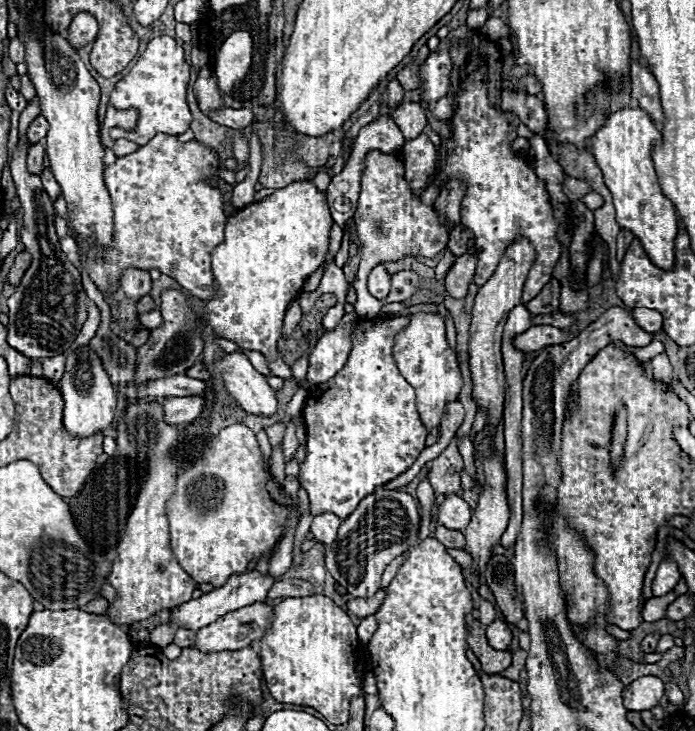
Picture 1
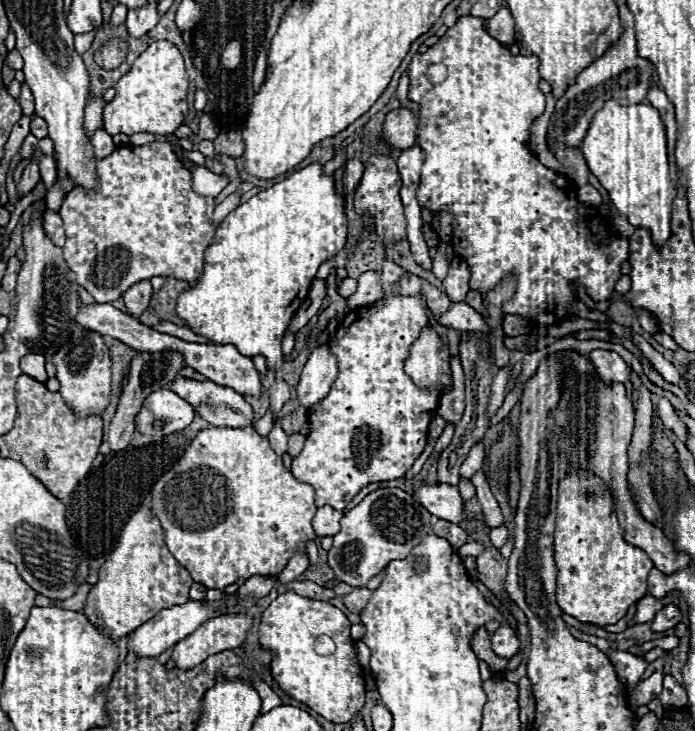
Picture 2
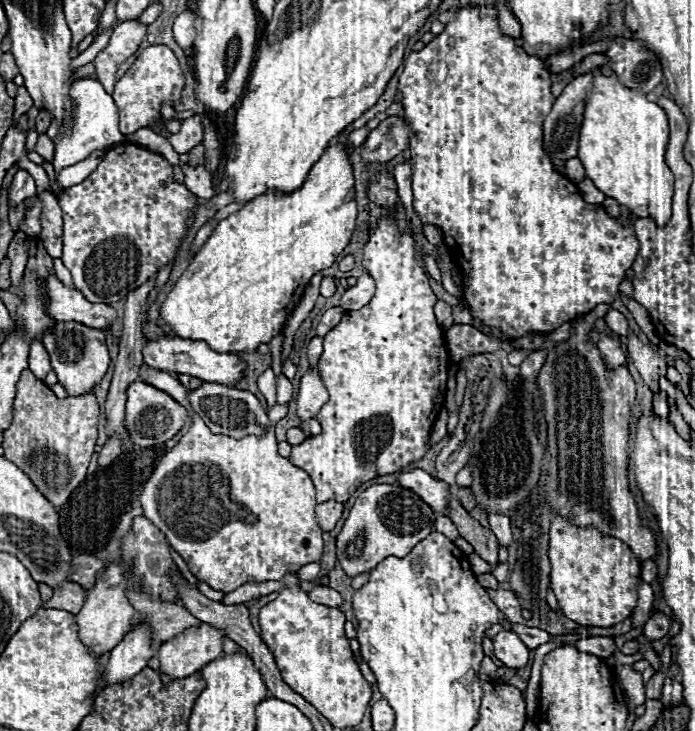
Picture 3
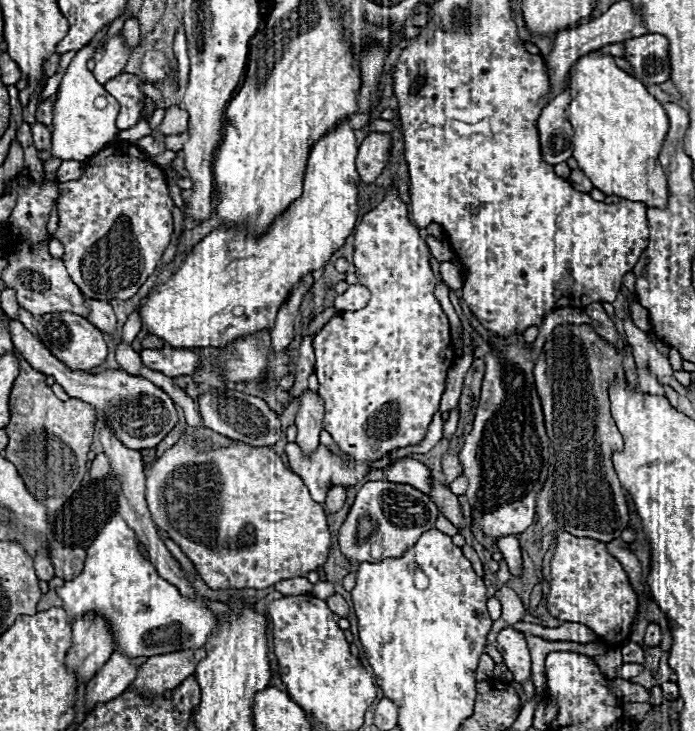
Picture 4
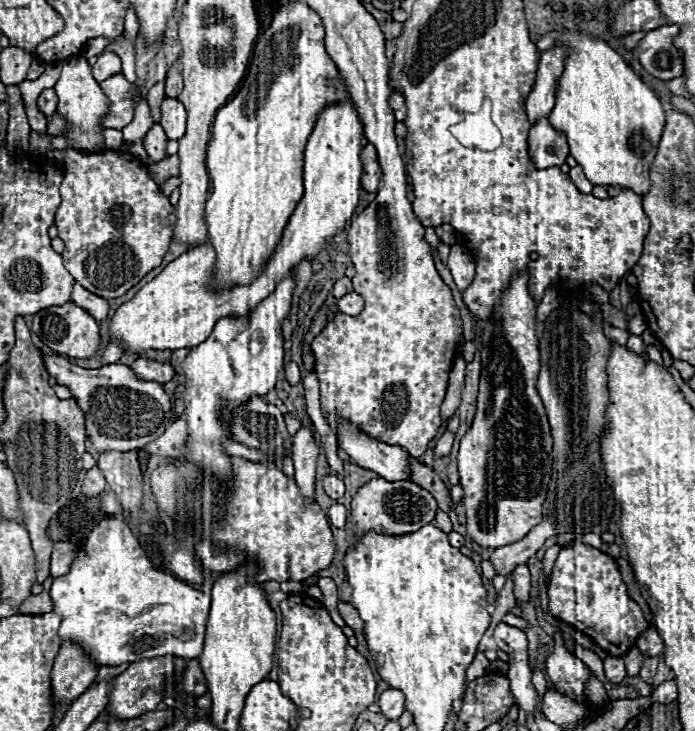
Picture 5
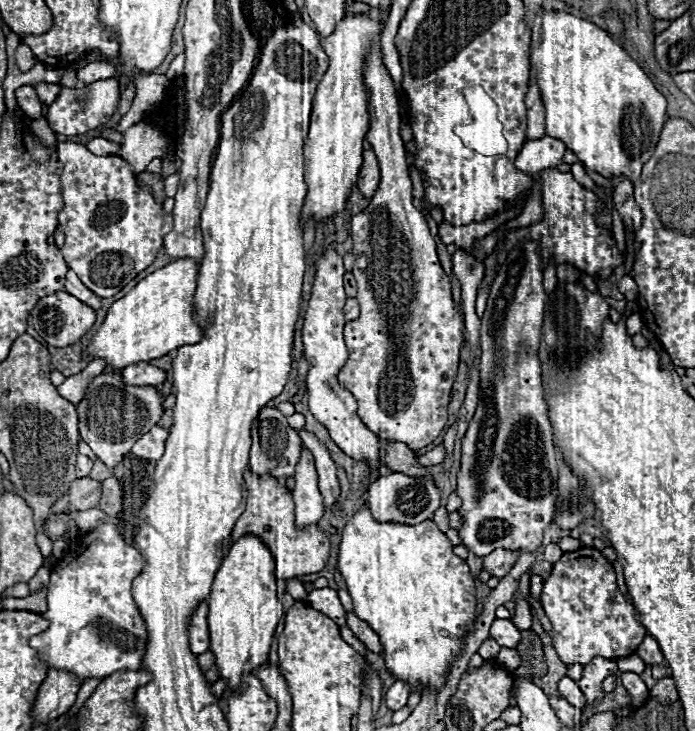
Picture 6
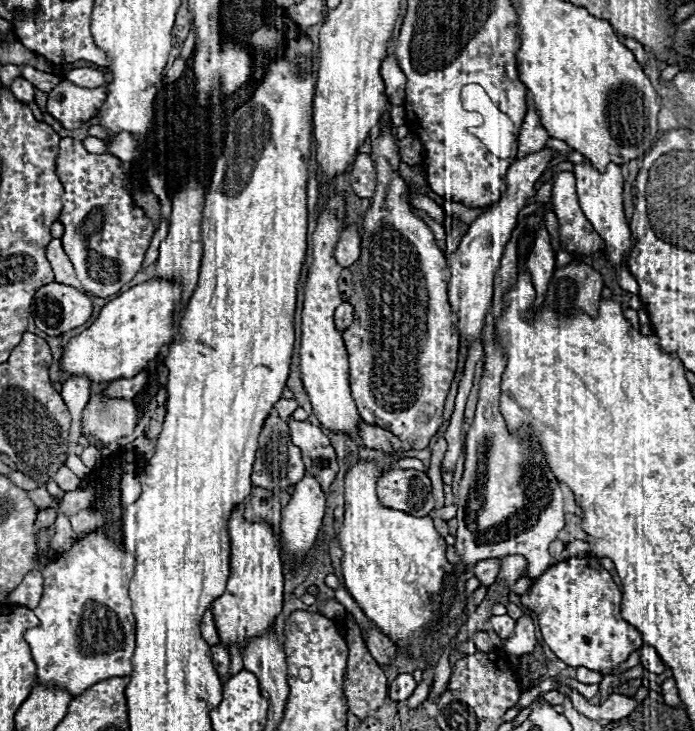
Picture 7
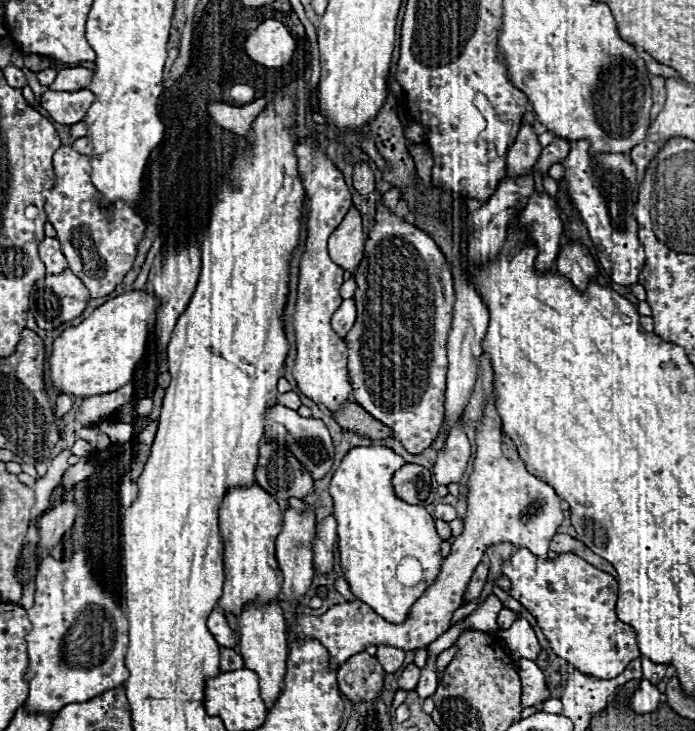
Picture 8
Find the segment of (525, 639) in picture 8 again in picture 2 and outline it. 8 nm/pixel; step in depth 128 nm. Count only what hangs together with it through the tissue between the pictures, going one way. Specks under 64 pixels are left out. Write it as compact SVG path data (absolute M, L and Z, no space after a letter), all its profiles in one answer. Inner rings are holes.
M476 472L476 474L472 476L472 484L476 486L476 492L478 492L476 498L478 498L480 504L482 504L482 514L484 514L486 526L490 526L490 528L500 528L500 526L504 526L502 510L500 510L496 498L492 496L492 492L490 492L490 488L488 488L484 474L482 474L482 472Z

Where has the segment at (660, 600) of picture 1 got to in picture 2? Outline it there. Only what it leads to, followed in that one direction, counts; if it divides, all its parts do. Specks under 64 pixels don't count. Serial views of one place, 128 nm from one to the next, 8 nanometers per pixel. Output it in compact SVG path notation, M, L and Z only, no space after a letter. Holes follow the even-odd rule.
M646 594L646 596L638 602L638 606L636 606L636 614L634 614L632 620L628 622L628 626L650 622L650 620L654 618L654 614L656 614L660 608L662 608L662 604L660 604L656 598L652 598L650 594Z

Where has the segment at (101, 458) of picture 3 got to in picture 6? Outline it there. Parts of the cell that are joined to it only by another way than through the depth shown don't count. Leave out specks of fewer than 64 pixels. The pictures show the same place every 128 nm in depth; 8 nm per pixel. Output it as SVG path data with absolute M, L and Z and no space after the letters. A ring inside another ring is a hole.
M90 476L78 478L70 484L68 500L76 510L88 510L88 508L98 506L100 496L102 496L102 484L92 480Z

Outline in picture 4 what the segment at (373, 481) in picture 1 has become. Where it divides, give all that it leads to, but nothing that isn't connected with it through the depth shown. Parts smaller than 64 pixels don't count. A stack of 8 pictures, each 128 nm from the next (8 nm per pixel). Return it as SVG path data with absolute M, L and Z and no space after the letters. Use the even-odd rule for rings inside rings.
M396 186L388 190L386 198L374 210L362 216L352 246L352 262L356 266L358 282L370 290L370 302L358 312L336 314L312 342L316 350L314 372L320 382L318 396L324 400L324 430L332 432L340 450L348 454L348 468L346 460L334 456L326 446L318 446L310 456L304 456L298 446L284 446L290 468L302 476L312 498L320 504L326 500L330 486L354 486L368 474L370 462L380 460L400 446L420 444L424 440L432 416L440 408L446 374L456 360L448 318L434 296L438 280L430 270L430 250L424 238L420 238L418 228L410 222L406 202L400 200Z

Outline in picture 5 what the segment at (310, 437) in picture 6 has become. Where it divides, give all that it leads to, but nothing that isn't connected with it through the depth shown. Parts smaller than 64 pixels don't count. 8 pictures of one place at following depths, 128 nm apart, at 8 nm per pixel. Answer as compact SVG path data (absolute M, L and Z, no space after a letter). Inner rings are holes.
M326 474L326 476L322 478L322 486L324 486L326 494L328 494L330 498L334 498L334 500L338 500L338 498L344 496L344 484L342 484L342 480L340 480L338 476L334 476L334 474Z

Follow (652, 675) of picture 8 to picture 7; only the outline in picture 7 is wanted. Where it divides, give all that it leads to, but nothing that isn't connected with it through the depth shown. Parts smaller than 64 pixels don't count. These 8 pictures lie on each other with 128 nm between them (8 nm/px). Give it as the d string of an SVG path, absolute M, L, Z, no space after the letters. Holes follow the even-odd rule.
M644 646L640 650L640 658L642 658L642 666L648 670L648 672L654 672L654 674L662 674L666 670L666 664L660 660L660 656L656 654L654 648L650 646Z

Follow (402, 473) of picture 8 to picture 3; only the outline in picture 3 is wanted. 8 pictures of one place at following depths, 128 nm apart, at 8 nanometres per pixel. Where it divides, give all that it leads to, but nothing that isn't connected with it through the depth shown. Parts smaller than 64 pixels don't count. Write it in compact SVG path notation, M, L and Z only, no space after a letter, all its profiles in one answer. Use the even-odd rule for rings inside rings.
M374 484L366 488L352 506L342 532L336 538L338 562L348 576L368 572L388 556L404 558L410 550L432 532L436 512L412 490L398 484Z

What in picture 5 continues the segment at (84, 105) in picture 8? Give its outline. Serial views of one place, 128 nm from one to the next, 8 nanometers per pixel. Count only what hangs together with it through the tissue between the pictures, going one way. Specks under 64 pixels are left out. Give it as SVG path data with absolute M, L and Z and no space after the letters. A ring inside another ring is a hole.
M114 74L106 78L100 86L110 102L108 114L100 120L100 124L106 128L122 130L134 118L134 100L130 94L130 82L122 74ZM54 112L54 114L48 118L48 134L50 134L50 136L58 136L58 134L64 134L66 130L68 130L66 118L62 118L58 112Z

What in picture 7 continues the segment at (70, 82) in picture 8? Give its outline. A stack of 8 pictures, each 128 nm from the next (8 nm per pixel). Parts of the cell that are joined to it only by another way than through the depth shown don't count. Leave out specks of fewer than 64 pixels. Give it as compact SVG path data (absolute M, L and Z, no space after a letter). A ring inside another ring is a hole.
M76 68L76 70L70 70L64 80L72 82L74 86L80 86L80 88L98 88L102 84L106 84L106 76L98 70L92 70L92 68Z

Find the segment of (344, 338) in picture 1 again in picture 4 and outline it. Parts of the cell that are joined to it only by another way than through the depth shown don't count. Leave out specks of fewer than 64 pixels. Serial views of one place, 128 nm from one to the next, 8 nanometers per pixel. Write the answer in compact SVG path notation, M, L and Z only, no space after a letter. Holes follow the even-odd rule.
M304 392L300 400L300 410L296 414L296 426L298 426L298 436L296 444L302 448L304 456L312 454L318 448L318 434L322 430L322 402L318 394Z

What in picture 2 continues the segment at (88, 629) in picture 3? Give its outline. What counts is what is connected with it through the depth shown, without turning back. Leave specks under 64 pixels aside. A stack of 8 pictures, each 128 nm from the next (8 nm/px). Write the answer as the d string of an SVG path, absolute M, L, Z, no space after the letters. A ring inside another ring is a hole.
M144 506L136 514L132 514L128 524L124 526L118 546L102 564L100 578L92 586L82 612L108 638L118 642L120 638L126 638L138 626L154 618L160 610L176 604L186 604L190 600L190 584L192 578L188 570L178 564L178 560L164 544L164 530L160 522L152 516L150 506Z

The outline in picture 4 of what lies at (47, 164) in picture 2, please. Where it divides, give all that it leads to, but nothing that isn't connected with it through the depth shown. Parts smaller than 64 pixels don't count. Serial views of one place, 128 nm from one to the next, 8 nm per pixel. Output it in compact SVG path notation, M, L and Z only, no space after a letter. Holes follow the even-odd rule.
M34 122L30 128L32 128L32 136L34 136L34 146L38 150L50 148L50 136L52 136L50 128L46 124L42 124L42 122Z

